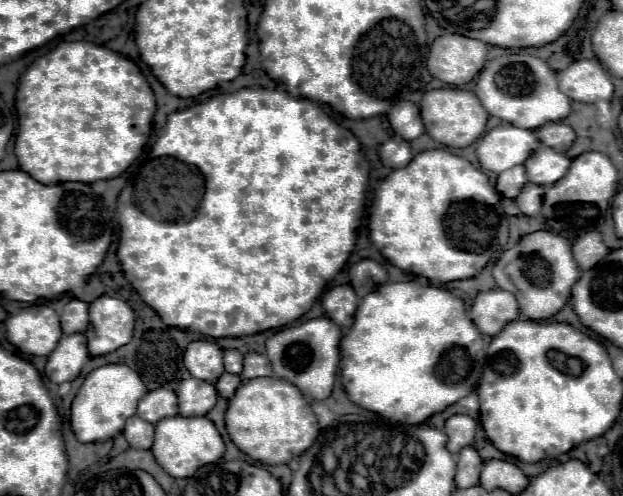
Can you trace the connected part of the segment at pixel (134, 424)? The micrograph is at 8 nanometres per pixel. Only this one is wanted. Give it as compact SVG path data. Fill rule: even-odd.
M131 416L131 420L127 420L123 436L131 448L149 450L153 444L153 424L149 424L139 416Z

